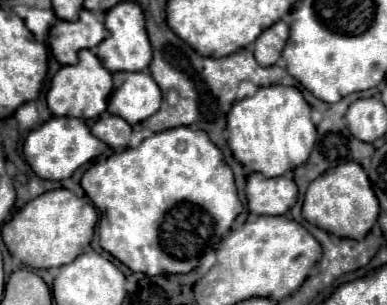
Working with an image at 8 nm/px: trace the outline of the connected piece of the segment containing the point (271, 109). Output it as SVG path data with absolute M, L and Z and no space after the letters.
M265 86L253 96L233 104L227 114L229 148L233 156L249 170L263 176L283 176L305 164L315 146L315 124L311 122L311 106L293 86Z

